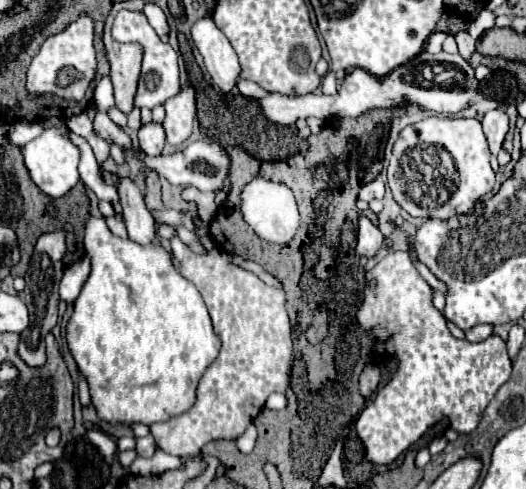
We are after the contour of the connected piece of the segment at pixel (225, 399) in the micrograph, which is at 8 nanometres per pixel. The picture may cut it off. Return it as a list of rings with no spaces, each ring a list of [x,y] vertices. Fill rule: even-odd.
[[[172,237],[172,255],[180,259],[180,273],[196,285],[204,303],[214,321],[214,331],[222,339],[222,349],[216,361],[206,369],[198,385],[198,401],[196,405],[178,417],[172,417],[162,423],[150,425],[150,431],[160,449],[170,455],[198,455],[202,445],[212,439],[238,439],[246,427],[260,413],[266,397],[274,391],[286,391],[286,377],[292,363],[292,327],[288,321],[288,313],[284,309],[284,291],[266,285],[254,273],[234,265],[228,261],[228,253],[222,249],[214,249],[208,253],[194,253],[186,243],[178,237]]]

